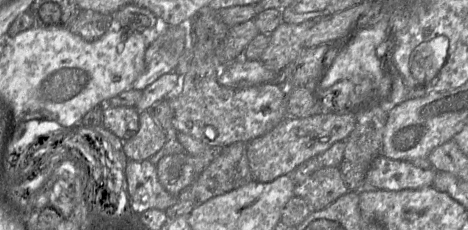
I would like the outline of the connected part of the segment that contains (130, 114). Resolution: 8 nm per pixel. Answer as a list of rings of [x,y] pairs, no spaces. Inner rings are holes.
[[[104,106],[102,125],[121,140],[127,140],[138,131],[139,112],[134,106]]]

